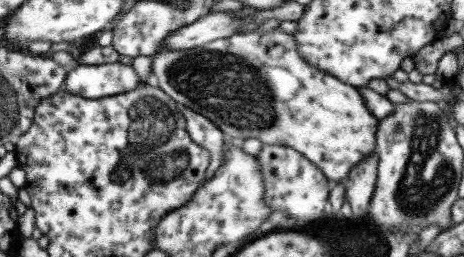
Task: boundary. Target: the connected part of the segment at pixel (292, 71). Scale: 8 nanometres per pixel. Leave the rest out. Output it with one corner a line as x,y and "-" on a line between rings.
277,28
272,32
262,32
261,29
248,31
246,33
236,33
230,38
221,38
210,44
200,48
192,48
190,50
176,50
175,48
162,47
156,55
154,55
152,67
152,79
158,86
162,87
170,96
173,96
180,106
186,106
194,109
196,112
202,113
204,116
210,117
226,134
234,141
241,139
257,138
262,140
266,145
286,145
294,147
300,152
305,153
310,160
313,160
326,173
335,184
349,178
353,168
362,162
365,162
367,156
377,153
377,130
380,126
380,119
369,111
368,105
365,103
365,97
361,95
358,88
353,85
346,84
346,81
340,80
333,73
322,70
317,66
309,63
305,59
304,52
301,52
300,40
297,40
295,34
287,34
284,30

